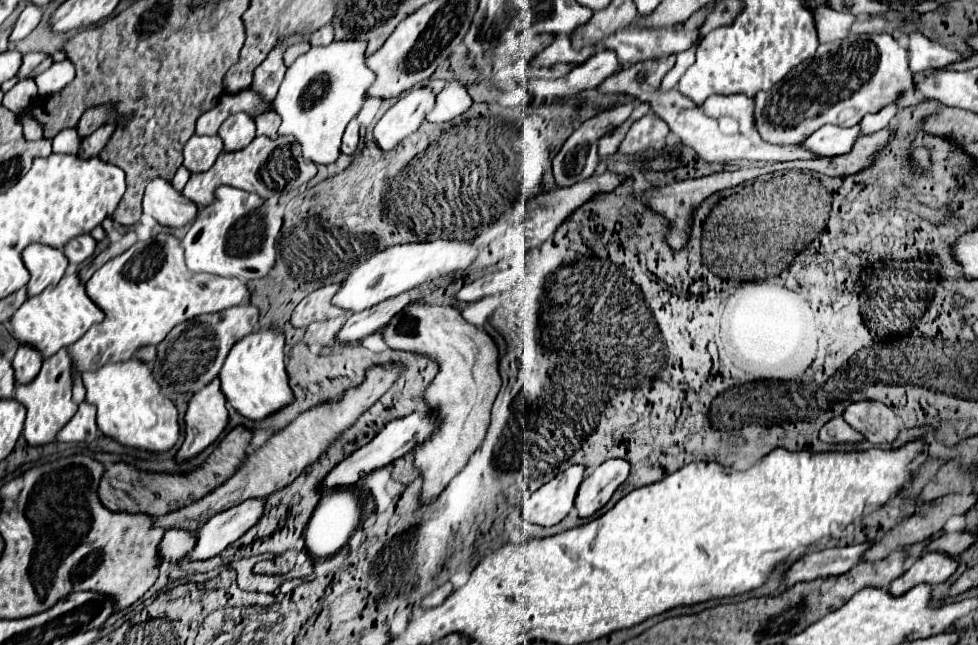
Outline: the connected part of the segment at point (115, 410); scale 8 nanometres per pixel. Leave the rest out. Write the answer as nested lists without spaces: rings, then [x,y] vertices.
[[[128,360],[106,364],[94,372],[86,372],[82,380],[86,388],[86,402],[96,408],[96,426],[106,438],[112,438],[126,448],[156,454],[174,448],[180,436],[178,410],[172,400],[160,394],[160,386],[144,362]]]

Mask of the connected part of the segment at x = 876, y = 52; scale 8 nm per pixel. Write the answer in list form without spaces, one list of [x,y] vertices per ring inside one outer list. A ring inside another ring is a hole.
[[[880,34],[820,44],[814,58],[796,66],[782,86],[778,84],[770,92],[758,92],[754,102],[754,120],[762,140],[770,144],[800,144],[802,138],[808,138],[826,124],[850,128],[860,124],[866,114],[876,114],[888,104],[898,104],[902,110],[922,100],[912,86],[906,48],[890,34]]]

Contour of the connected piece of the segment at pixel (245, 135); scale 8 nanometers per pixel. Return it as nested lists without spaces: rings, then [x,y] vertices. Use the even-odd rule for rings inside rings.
[[[234,114],[230,116],[218,130],[218,136],[224,142],[226,152],[236,152],[246,148],[254,136],[256,136],[256,126],[254,120],[248,114]]]

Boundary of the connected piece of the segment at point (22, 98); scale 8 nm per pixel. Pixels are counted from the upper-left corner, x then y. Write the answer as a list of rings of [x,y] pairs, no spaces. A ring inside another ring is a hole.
[[[32,78],[28,80],[22,80],[18,82],[10,92],[4,94],[4,106],[8,110],[12,110],[14,114],[20,114],[24,108],[30,106],[30,102],[38,96],[38,90],[36,90],[36,84]]]

